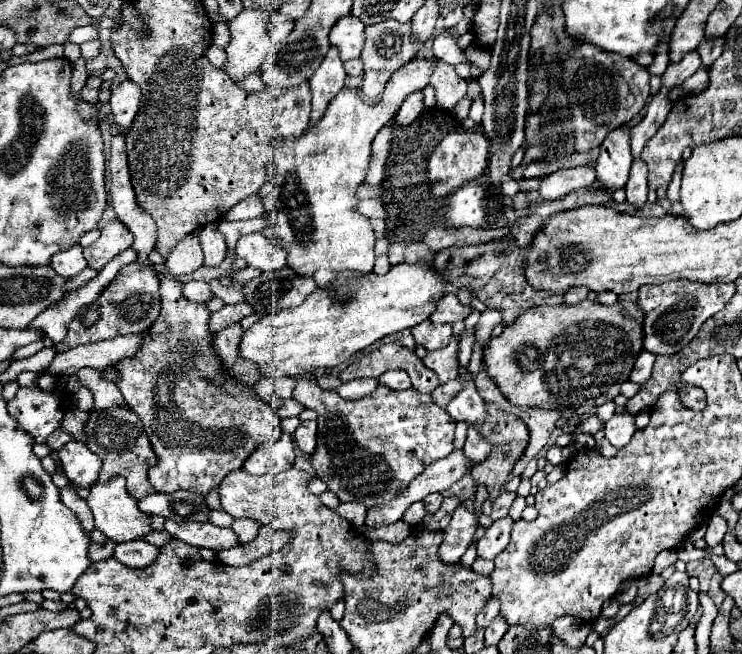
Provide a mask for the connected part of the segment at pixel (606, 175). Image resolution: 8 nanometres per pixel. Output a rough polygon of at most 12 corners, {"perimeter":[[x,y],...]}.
{"perimeter":[[631,126],[599,146],[597,180],[623,188],[633,162]]}

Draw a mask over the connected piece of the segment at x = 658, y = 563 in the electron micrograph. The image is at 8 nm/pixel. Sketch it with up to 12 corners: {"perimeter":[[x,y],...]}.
{"perimeter":[[663,550],[655,558],[652,572],[661,574],[677,560],[675,550]]}

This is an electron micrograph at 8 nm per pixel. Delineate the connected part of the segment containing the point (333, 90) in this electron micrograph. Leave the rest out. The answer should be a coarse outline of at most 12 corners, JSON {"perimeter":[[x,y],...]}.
{"perimeter":[[335,46],[309,80],[311,124],[345,84]]}

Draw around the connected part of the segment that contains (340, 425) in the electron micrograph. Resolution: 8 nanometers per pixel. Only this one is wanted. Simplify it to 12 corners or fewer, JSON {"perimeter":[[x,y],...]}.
{"perimeter":[[313,374],[311,466],[341,502],[391,500],[453,452],[429,394],[379,386],[359,400]]}

